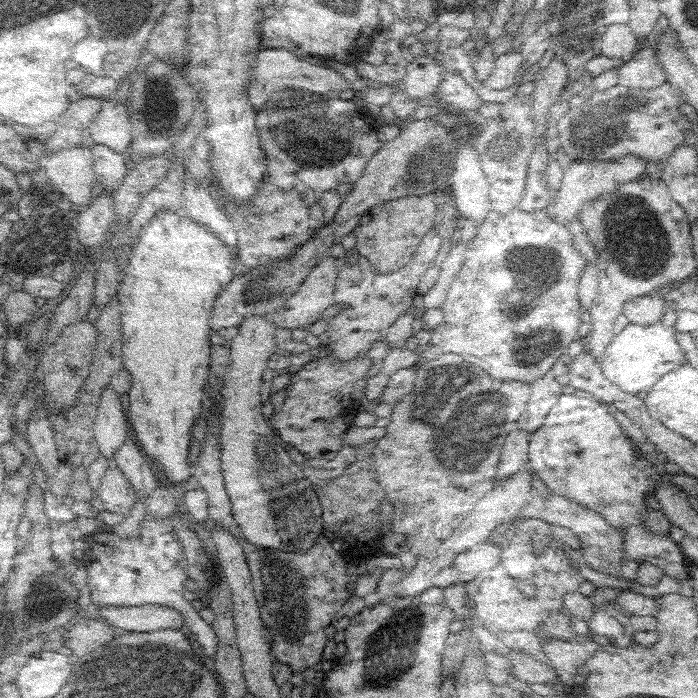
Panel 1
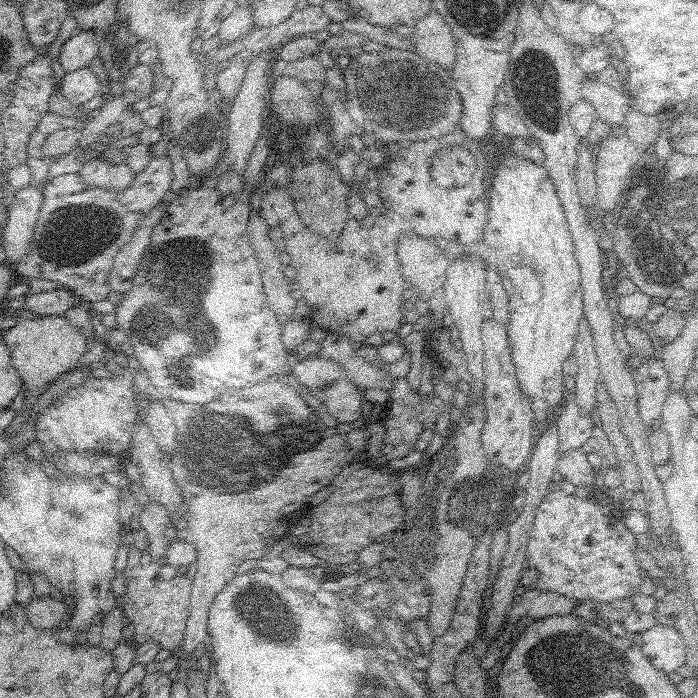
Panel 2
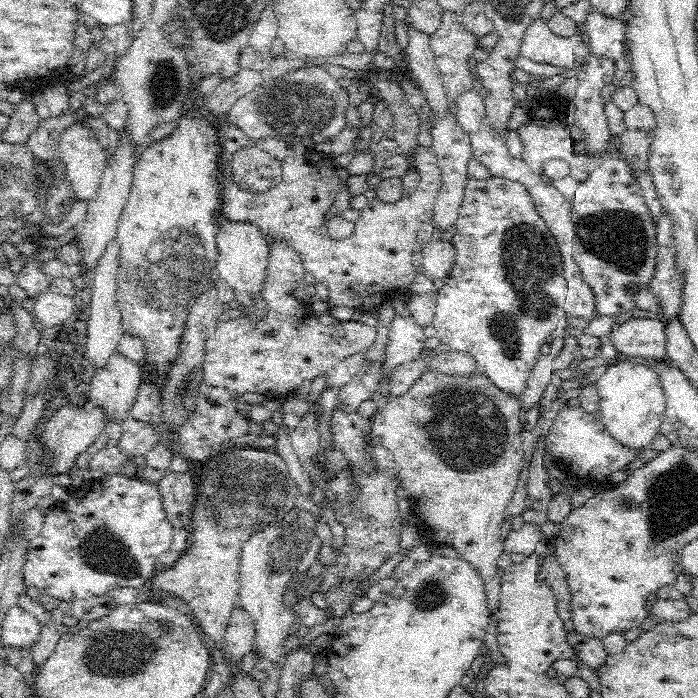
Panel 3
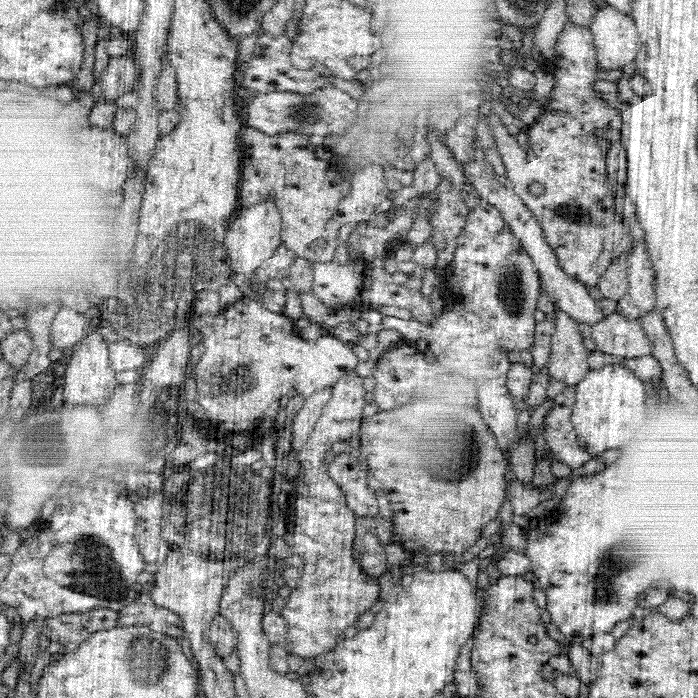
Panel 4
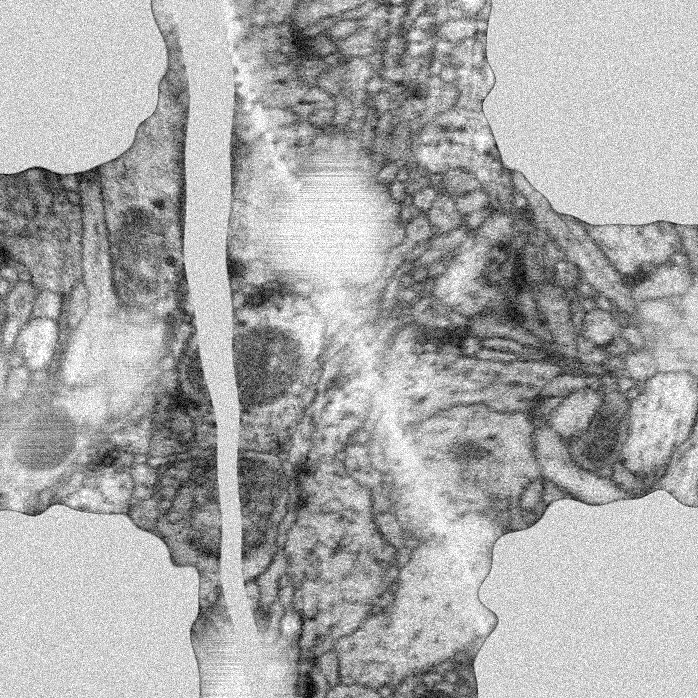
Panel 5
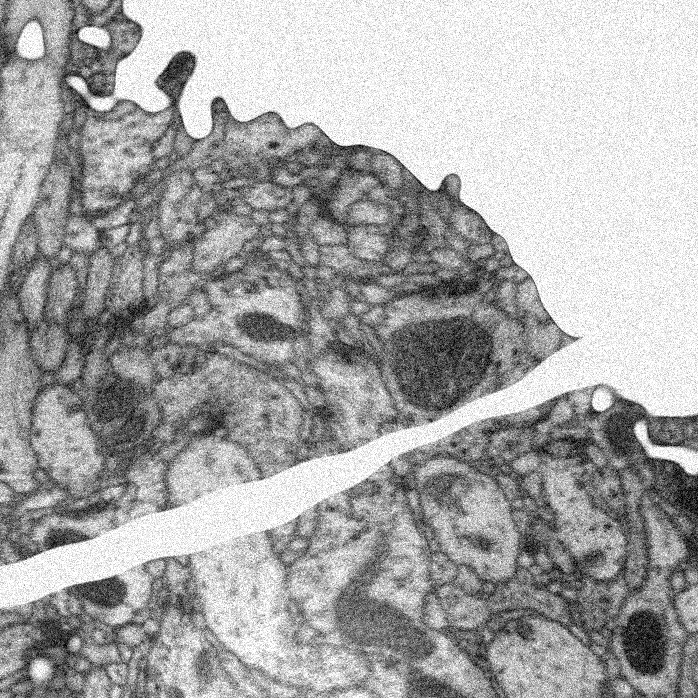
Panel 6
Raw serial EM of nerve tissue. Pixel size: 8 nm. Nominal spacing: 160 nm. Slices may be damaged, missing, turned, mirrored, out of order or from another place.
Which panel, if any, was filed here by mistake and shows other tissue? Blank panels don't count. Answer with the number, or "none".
none

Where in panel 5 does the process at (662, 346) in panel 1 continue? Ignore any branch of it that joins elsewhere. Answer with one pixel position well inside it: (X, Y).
(664, 413)

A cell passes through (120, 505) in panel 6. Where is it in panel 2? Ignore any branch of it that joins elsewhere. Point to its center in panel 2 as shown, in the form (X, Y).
(74, 543)

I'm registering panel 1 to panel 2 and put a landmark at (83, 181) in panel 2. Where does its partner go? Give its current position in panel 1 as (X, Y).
(626, 155)

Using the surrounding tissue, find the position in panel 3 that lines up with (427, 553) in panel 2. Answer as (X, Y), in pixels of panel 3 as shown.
(288, 538)

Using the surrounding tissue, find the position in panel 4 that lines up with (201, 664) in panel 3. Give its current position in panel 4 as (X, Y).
(183, 686)

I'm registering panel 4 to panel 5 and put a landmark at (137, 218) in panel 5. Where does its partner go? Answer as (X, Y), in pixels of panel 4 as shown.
(175, 225)

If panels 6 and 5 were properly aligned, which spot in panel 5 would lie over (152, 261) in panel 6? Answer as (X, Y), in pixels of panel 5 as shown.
(564, 304)

